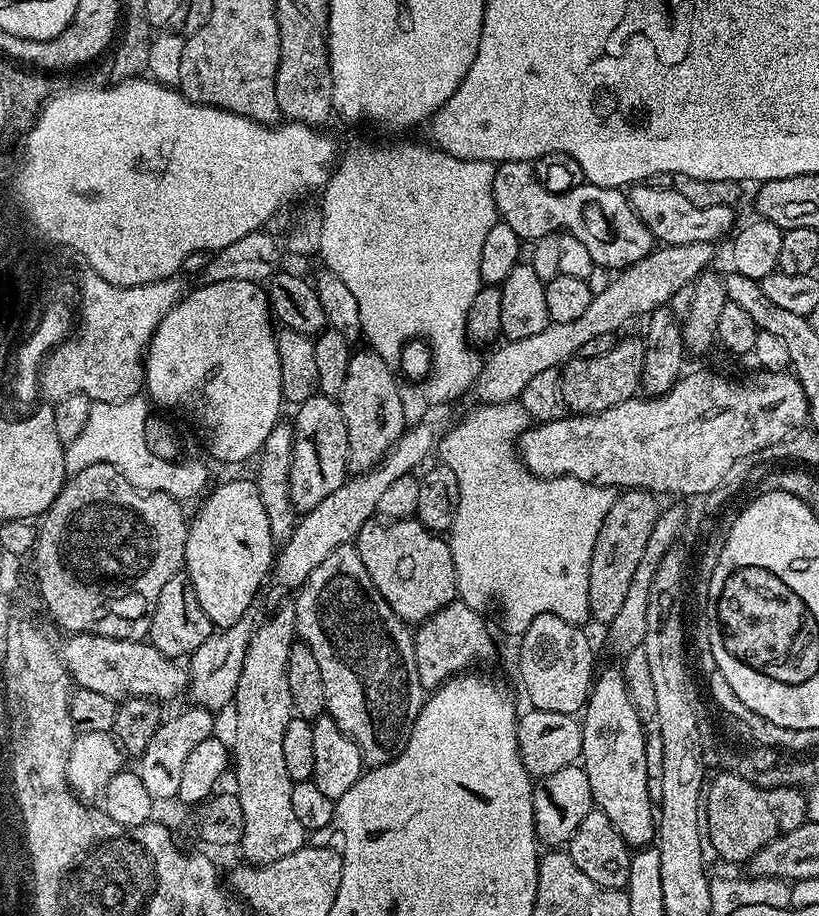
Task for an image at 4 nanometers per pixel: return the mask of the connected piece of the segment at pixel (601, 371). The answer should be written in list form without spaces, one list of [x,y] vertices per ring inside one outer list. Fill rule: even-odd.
[[[626,340],[617,345],[615,343],[602,355],[588,360],[581,356],[573,357],[563,365],[560,377],[563,403],[575,415],[592,415],[616,406],[619,402],[633,399],[641,389],[643,369],[644,350],[639,341]]]

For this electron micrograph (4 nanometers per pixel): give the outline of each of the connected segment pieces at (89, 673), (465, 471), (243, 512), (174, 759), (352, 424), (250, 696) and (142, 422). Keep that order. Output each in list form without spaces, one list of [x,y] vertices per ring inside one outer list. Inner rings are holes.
[[[72,634],[65,640],[68,641],[64,648],[62,644],[64,664],[81,688],[106,694],[106,698],[117,702],[127,700],[129,696],[149,696],[151,700],[165,702],[187,689],[187,671],[144,640],[115,640],[87,634]]]
[[[507,402],[504,404],[483,404],[474,409],[461,424],[456,424],[452,429],[445,431],[438,441],[438,456],[454,474],[458,474],[458,490],[460,501],[456,507],[456,517],[452,523],[452,530],[447,537],[450,546],[450,554],[456,571],[456,590],[458,598],[466,606],[477,610],[484,610],[484,607],[492,599],[500,600],[500,608],[504,611],[504,628],[508,632],[523,634],[538,614],[554,614],[571,624],[581,626],[589,623],[592,611],[590,610],[590,554],[594,554],[594,542],[598,538],[598,530],[602,530],[602,522],[606,514],[614,506],[618,495],[615,488],[603,488],[590,482],[582,482],[573,476],[534,476],[532,471],[524,465],[523,460],[518,458],[517,444],[520,433],[529,427],[530,417],[519,402]]]
[[[251,479],[228,480],[214,488],[203,497],[204,505],[188,525],[183,571],[194,586],[194,594],[198,594],[198,602],[202,602],[202,610],[206,610],[206,618],[210,618],[217,629],[222,629],[234,626],[234,622],[249,615],[251,608],[248,607],[255,602],[260,587],[264,580],[266,584],[274,567],[274,541],[270,534],[270,518],[266,518],[262,498]]]
[[[188,707],[186,712],[180,712],[177,716],[165,719],[158,726],[154,738],[150,738],[146,750],[138,757],[134,764],[134,770],[138,778],[142,778],[146,791],[150,793],[153,802],[160,800],[173,800],[178,797],[178,785],[182,778],[182,769],[190,753],[201,742],[206,742],[216,731],[216,720],[211,711],[206,708]]]
[[[371,350],[363,351],[353,351],[349,355],[346,382],[338,397],[340,409],[346,418],[348,470],[352,474],[375,468],[406,431],[402,388],[396,385],[396,376],[388,369],[391,368],[389,361]]]
[[[291,603],[282,605],[269,620],[261,619],[252,634],[252,641],[248,644],[244,669],[236,687],[234,701],[236,741],[231,741],[230,744],[231,751],[234,753],[234,772],[236,768],[234,794],[242,802],[242,819],[246,821],[239,847],[248,851],[247,859],[252,862],[275,860],[278,850],[303,848],[306,844],[304,827],[302,822],[298,822],[290,799],[290,790],[294,781],[290,778],[290,774],[286,774],[284,755],[282,755],[282,734],[286,734],[286,726],[290,726],[294,718],[290,681],[286,678],[286,661],[290,659],[290,650],[296,639],[296,610]]]
[[[143,395],[113,404],[93,402],[90,418],[86,418],[82,434],[78,434],[78,438],[74,438],[74,442],[65,447],[65,469],[73,474],[95,464],[109,464],[117,468],[141,492],[164,492],[181,502],[192,500],[196,495],[199,497],[209,487],[207,466],[192,464],[187,468],[181,462],[151,456],[146,446],[146,420],[149,415],[150,404]]]

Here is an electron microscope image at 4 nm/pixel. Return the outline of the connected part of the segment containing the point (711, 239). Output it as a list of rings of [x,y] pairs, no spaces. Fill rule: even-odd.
[[[645,182],[631,185],[626,195],[634,214],[642,218],[642,222],[661,245],[690,242],[716,244],[728,231],[733,231],[732,223],[736,220],[733,206],[694,206],[694,202],[689,202],[684,195],[678,194],[676,188],[659,189],[648,186]]]

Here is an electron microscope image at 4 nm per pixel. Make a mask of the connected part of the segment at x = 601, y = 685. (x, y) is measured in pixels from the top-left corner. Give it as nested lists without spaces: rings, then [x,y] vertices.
[[[619,667],[606,671],[593,685],[588,693],[588,703],[582,709],[580,760],[586,778],[590,778],[593,805],[614,822],[614,830],[622,834],[632,850],[655,841],[658,823],[648,789],[645,735],[645,725],[630,702],[623,671]]]

